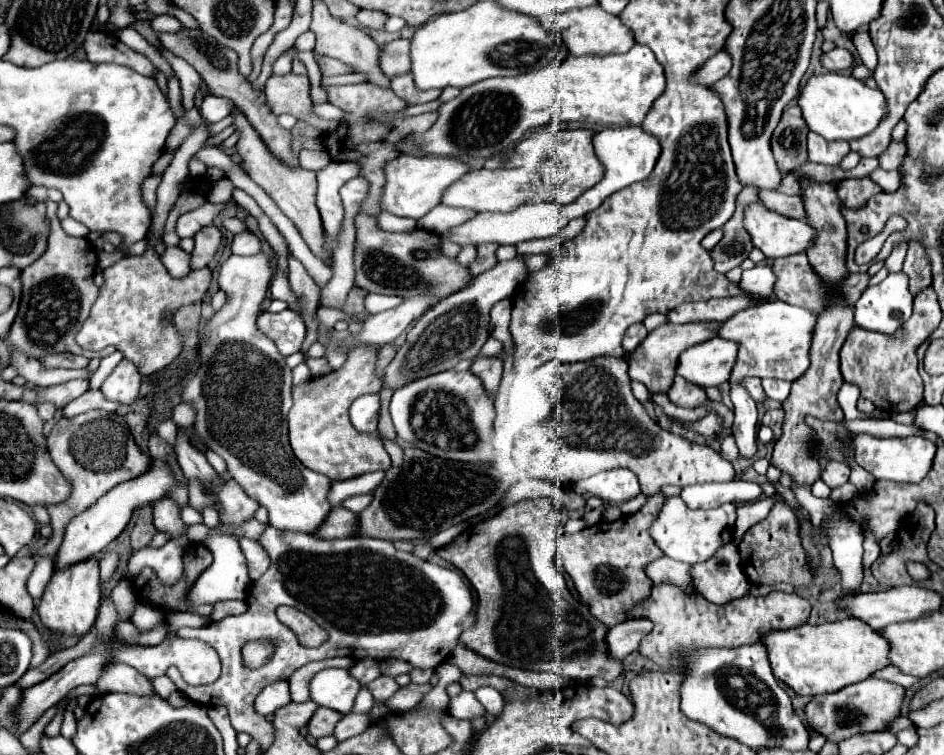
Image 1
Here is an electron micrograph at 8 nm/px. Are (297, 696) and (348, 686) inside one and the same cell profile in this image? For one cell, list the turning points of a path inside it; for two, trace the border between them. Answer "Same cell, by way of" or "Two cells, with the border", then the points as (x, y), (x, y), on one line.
Two cells, with the border (311, 700), (309, 685), (311, 679), (319, 671), (328, 668), (349, 670)

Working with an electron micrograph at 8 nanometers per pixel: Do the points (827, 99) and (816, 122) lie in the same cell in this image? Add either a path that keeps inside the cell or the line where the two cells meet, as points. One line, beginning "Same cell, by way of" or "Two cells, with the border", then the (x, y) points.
Same cell, by way of (824, 111)

